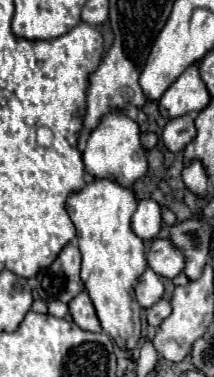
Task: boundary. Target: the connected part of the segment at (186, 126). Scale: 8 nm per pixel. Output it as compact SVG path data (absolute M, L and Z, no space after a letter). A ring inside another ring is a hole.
M190 114L172 118L162 132L162 140L170 152L180 152L186 148L186 144L196 136L194 118Z

